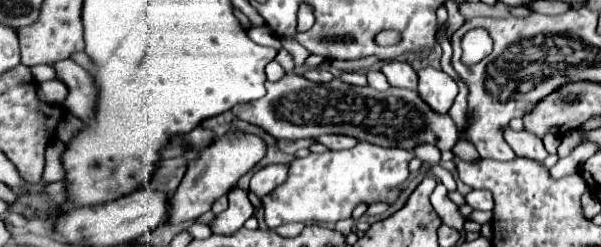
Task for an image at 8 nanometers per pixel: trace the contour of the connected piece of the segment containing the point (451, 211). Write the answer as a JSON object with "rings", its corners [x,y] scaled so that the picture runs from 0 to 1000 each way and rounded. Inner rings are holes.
{"rings":[[[730,741],[717,789],[717,830],[724,838],[727,870],[734,879],[737,903],[747,903],[750,919],[757,919],[760,935],[770,927],[774,879],[764,862],[764,838],[747,806],[744,765],[737,741]]]}

